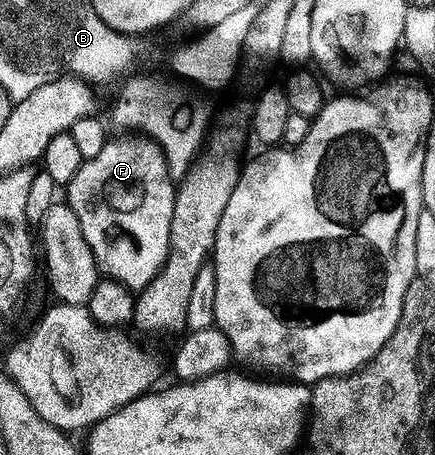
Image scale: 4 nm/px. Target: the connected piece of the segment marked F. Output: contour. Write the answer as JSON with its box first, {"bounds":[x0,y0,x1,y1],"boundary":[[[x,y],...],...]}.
{"bounds":[67,136,177,294],"boundary":[[[129,136],[126,140],[110,139],[98,157],[82,163],[79,174],[75,174],[75,178],[67,186],[67,192],[69,192],[67,203],[73,207],[75,214],[79,214],[79,226],[83,226],[83,236],[87,238],[87,244],[91,246],[91,250],[95,254],[98,268],[108,279],[117,281],[118,284],[122,284],[134,294],[144,292],[149,287],[150,282],[165,268],[165,263],[169,257],[169,243],[171,242],[171,218],[175,218],[175,202],[177,201],[175,180],[169,171],[168,162],[165,161],[165,153],[152,140],[138,136]]]}

